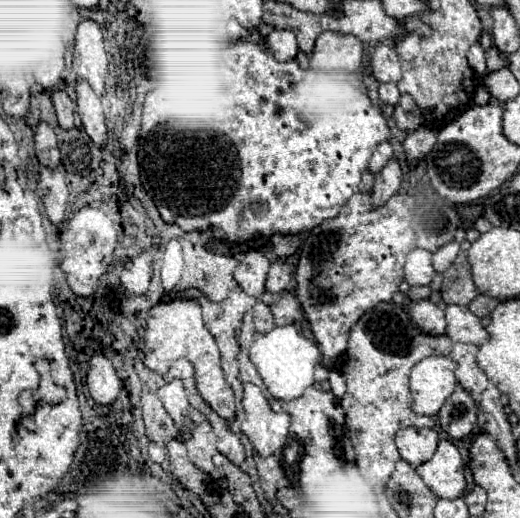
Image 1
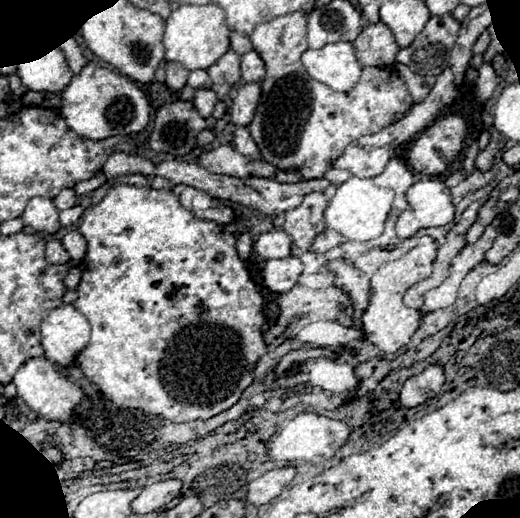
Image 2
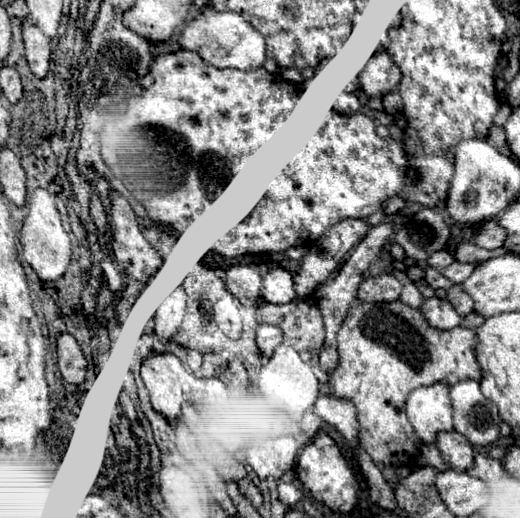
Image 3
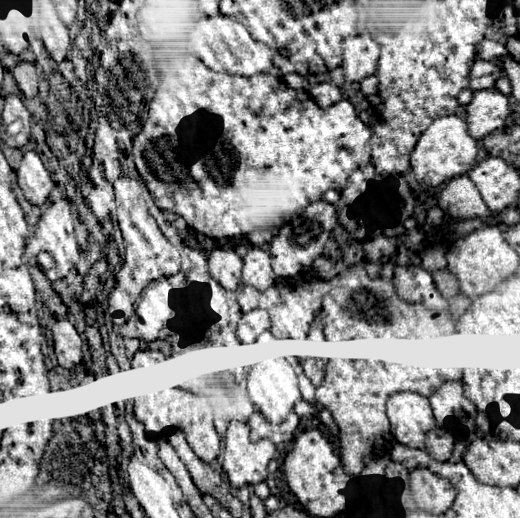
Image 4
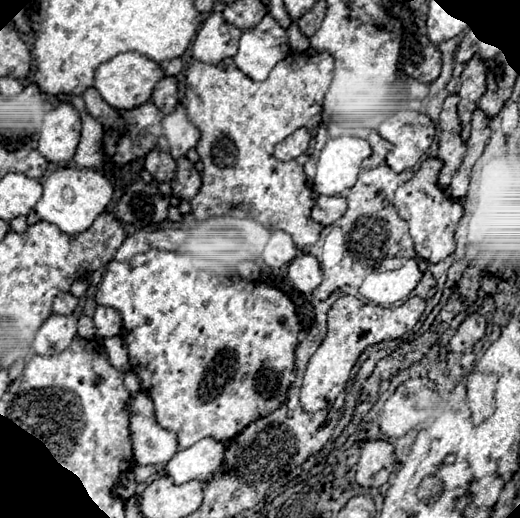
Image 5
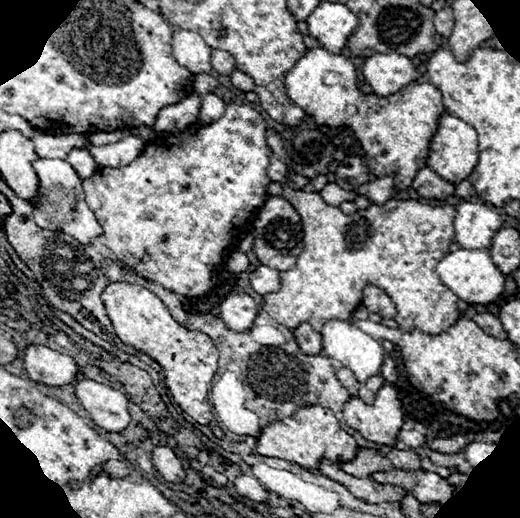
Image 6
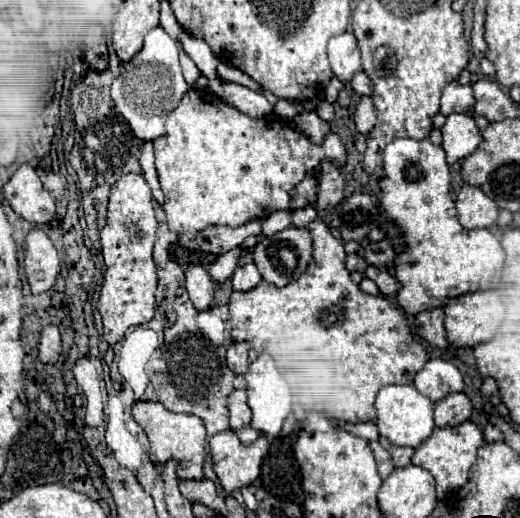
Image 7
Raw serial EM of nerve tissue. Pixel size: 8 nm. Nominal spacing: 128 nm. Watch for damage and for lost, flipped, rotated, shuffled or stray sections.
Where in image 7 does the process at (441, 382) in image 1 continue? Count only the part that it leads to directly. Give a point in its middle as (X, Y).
(405, 417)

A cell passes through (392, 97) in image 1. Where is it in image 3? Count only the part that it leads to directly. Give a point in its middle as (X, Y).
(393, 103)

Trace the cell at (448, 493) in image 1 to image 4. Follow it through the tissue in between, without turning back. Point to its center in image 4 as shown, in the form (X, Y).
(433, 495)

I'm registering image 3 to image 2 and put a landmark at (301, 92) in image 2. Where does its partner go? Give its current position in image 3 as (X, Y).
(415, 360)

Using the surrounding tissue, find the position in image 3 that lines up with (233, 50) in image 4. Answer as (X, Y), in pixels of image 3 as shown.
(220, 46)

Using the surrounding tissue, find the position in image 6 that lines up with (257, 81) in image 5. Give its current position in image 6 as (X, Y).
(438, 266)

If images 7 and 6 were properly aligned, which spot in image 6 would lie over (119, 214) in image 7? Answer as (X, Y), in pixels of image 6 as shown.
(126, 321)

